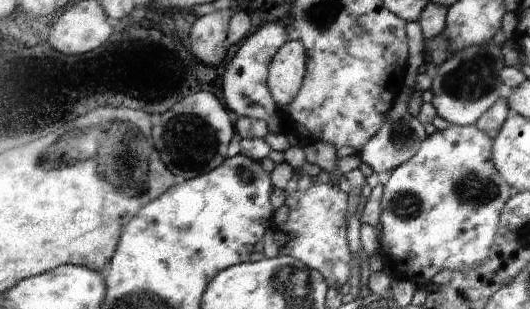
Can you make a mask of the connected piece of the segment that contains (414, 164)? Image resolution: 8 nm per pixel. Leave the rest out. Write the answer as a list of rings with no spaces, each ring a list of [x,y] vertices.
[[[450,126],[442,132],[436,130],[420,144],[418,152],[406,164],[400,164],[384,180],[378,226],[382,232],[382,242],[378,242],[382,258],[384,262],[394,264],[392,274],[398,280],[418,282],[418,288],[424,288],[438,270],[470,268],[486,258],[502,208],[510,198],[510,184],[500,176],[492,162],[492,138],[488,138],[488,134],[480,132],[476,126]]]

